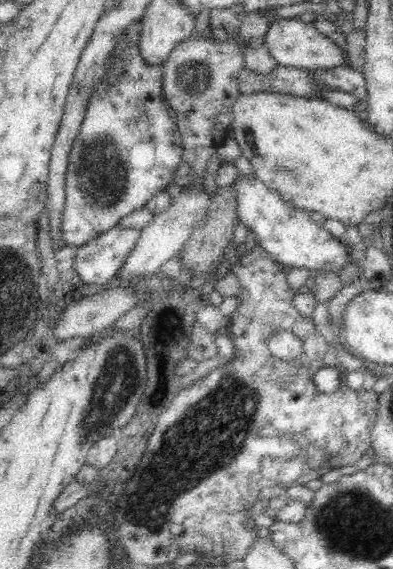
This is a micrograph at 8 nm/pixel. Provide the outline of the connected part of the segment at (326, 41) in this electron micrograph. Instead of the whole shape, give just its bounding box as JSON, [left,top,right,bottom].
[264,18,347,69]

